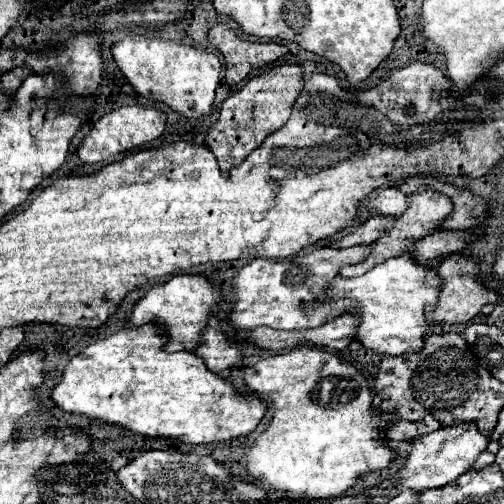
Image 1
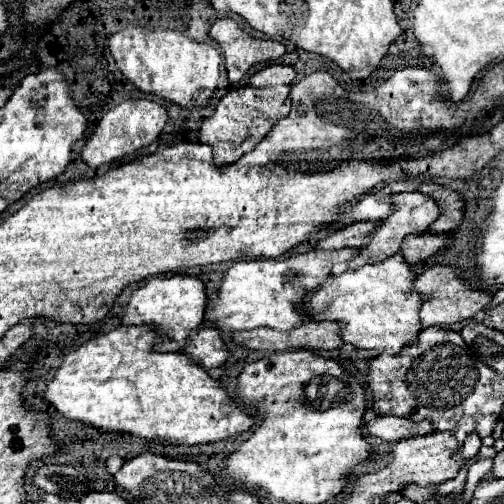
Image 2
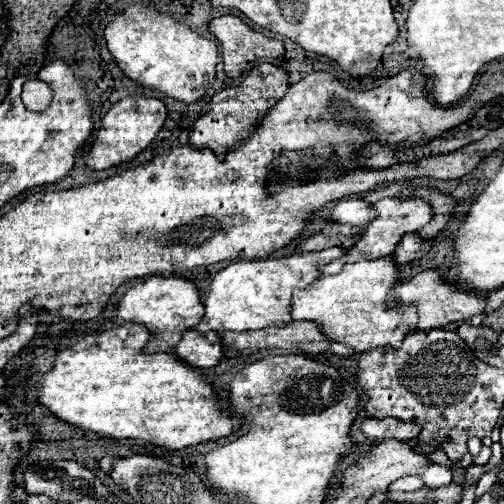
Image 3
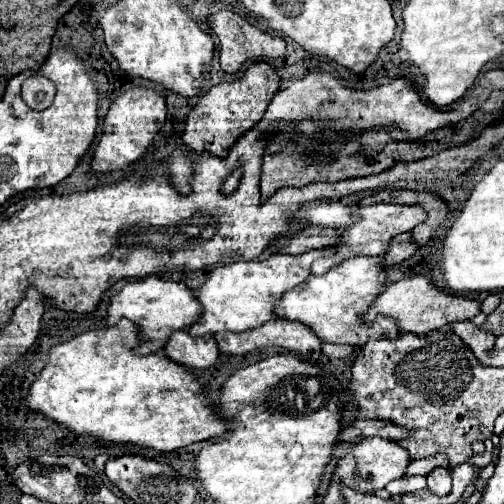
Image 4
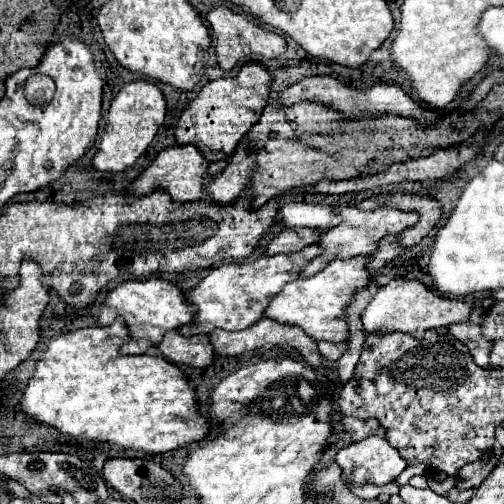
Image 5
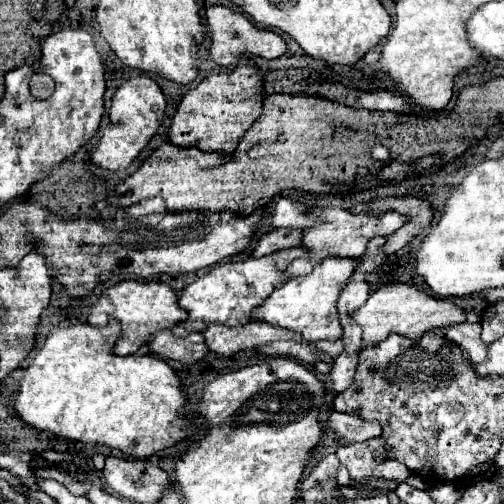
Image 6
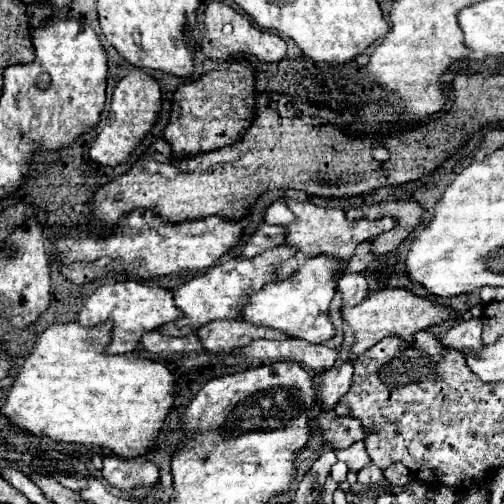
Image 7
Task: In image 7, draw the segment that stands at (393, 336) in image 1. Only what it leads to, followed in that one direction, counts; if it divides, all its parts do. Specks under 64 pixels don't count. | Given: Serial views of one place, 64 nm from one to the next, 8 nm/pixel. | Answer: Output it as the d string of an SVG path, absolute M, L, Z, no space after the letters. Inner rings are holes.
M328 256L308 258L298 272L286 280L274 280L264 284L262 290L250 296L250 302L242 308L242 318L258 326L270 326L284 332L290 338L300 338L310 344L322 344L334 336L334 326L328 318L328 306L336 292L334 262Z

